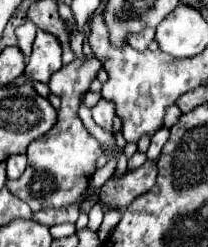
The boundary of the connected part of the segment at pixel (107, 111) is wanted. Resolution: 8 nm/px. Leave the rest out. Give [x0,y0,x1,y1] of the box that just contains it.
[93,98,115,132]

